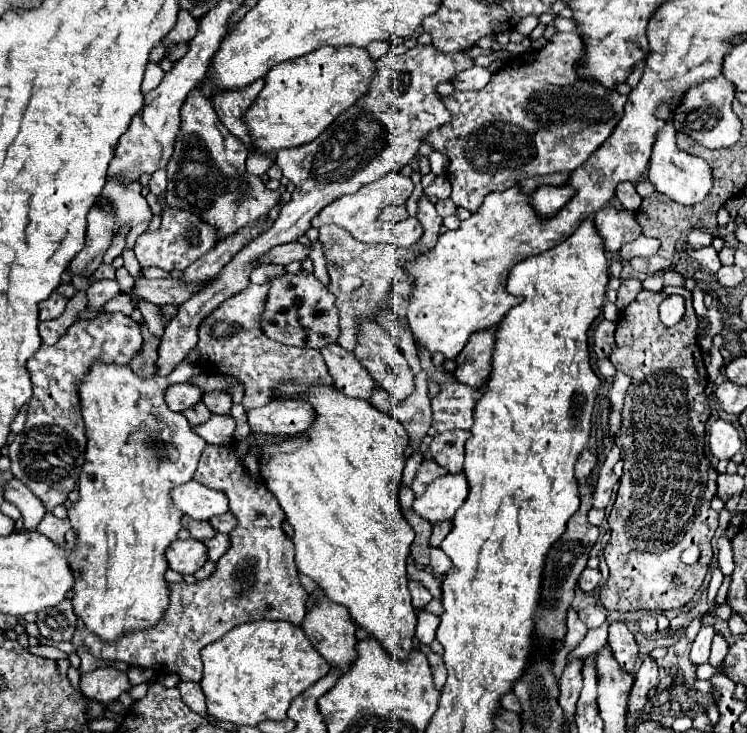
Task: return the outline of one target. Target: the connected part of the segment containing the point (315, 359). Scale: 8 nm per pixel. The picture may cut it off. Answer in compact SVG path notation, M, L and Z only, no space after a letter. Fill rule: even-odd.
M251 284L243 292L235 294L231 300L225 300L205 322L199 326L197 348L203 354L201 370L205 374L229 374L245 382L245 410L253 410L271 402L281 384L297 386L333 386L333 378L327 372L325 360L320 350L295 348L275 342L265 336L261 330L261 314L265 312L269 294L269 284Z

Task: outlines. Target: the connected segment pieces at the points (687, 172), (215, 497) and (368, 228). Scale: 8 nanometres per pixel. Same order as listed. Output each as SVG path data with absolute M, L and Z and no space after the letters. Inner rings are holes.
M669 118L669 126L657 136L657 142L653 146L653 158L649 164L649 182L655 186L657 192L669 196L677 204L687 204L687 206L701 202L713 188L713 174L709 164L703 158L685 154L677 148L675 128L671 118Z
M197 480L181 484L173 490L175 508L193 520L209 520L213 516L229 512L229 502L219 490L211 490Z
M389 172L385 176L381 176L377 182L371 182L369 186L363 186L361 190L357 190L355 194L345 194L341 198L337 198L337 202L331 202L329 206L325 206L325 210L321 210L321 214L317 214L311 222L313 228L321 228L323 224L335 224L339 228L345 228L351 232L353 238L357 238L359 242L383 244L383 222L379 220L379 214L385 206L391 204L399 204L403 206L407 202L407 198L413 192L413 182L409 176L405 176L403 172Z

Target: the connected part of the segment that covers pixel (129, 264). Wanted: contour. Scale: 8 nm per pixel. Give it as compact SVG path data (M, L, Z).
M125 250L125 252L123 252L123 260L125 260L125 268L129 270L129 274L131 274L135 280L141 280L141 278L143 278L143 268L141 268L141 264L137 262L133 250Z

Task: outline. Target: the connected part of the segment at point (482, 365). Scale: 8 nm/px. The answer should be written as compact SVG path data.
M487 328L479 330L469 338L465 350L457 356L457 370L455 374L459 376L459 382L469 384L469 386L479 386L489 378L491 372L491 358L493 358L493 344L497 340L495 336L497 328Z

